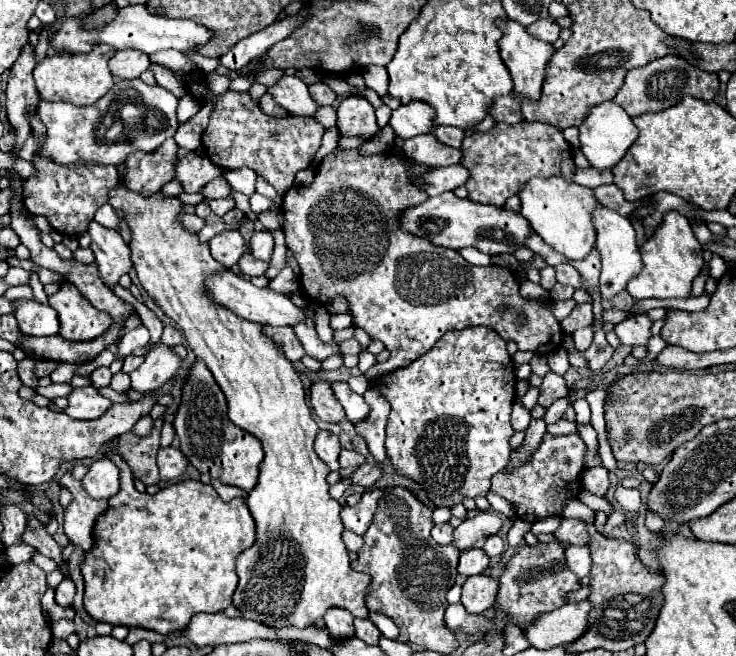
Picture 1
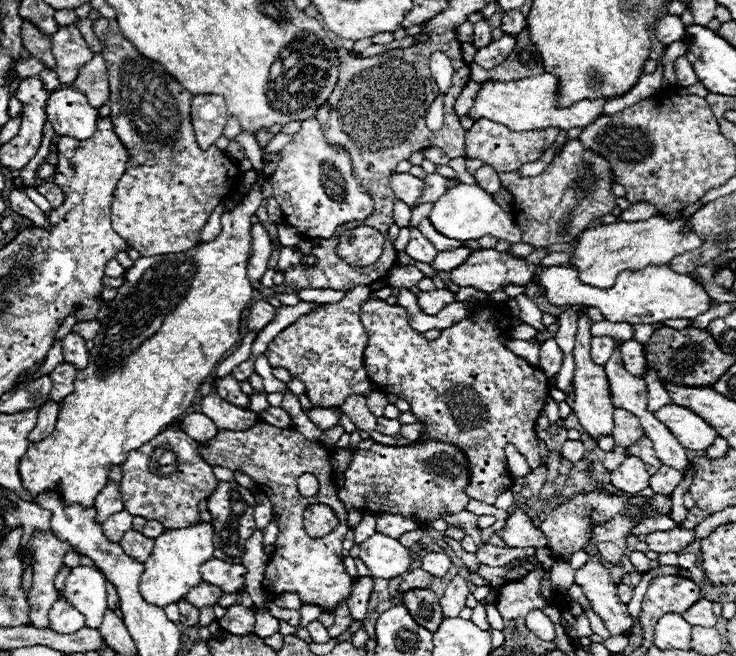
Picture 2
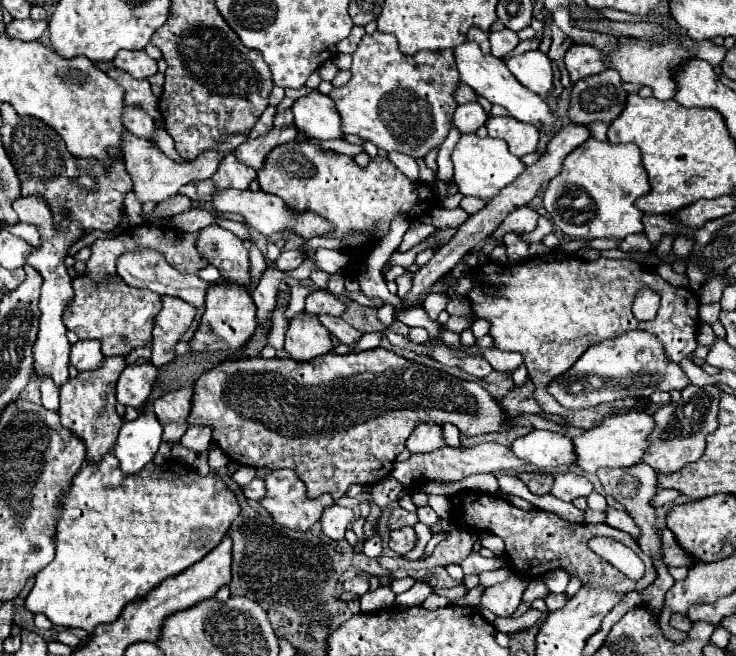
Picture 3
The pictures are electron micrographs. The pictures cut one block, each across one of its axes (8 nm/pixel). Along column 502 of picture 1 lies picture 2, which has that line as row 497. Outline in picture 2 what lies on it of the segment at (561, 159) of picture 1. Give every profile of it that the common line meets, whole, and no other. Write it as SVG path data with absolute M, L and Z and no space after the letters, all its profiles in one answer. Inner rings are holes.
M168 428L148 442L144 448L131 451L122 464L122 496L124 508L132 516L144 516L146 520L156 520L164 528L184 528L184 524L200 522L198 502L208 498L216 490L216 476L212 466L206 464L198 454L198 442L192 440L184 430ZM158 452L172 452L176 456L176 470L168 476L158 476L150 468L150 460Z

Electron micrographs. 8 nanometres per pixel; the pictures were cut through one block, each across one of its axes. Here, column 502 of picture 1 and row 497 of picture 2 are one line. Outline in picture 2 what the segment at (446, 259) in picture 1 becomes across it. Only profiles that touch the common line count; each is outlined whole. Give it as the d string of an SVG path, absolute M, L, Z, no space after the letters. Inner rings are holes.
M266 422L256 424L250 430L242 432L224 432L220 430L218 436L214 436L208 442L200 442L200 456L212 464L222 466L232 472L248 474L260 490L268 496L268 500L274 506L276 518L278 518L278 542L276 542L276 554L270 556L266 564L266 574L262 580L262 586L268 594L282 594L282 592L296 592L302 600L302 604L314 604L320 606L324 612L334 612L334 608L350 596L352 578L344 570L342 564L342 540L348 532L346 524L346 510L340 502L334 482L332 482L332 468L330 468L330 452L320 444L306 440L298 430L288 428L276 428ZM302 474L314 474L320 482L320 490L312 498L304 498L298 494L296 480ZM310 502L324 502L334 508L334 512L340 518L340 526L328 534L326 538L310 538L304 532L304 508Z

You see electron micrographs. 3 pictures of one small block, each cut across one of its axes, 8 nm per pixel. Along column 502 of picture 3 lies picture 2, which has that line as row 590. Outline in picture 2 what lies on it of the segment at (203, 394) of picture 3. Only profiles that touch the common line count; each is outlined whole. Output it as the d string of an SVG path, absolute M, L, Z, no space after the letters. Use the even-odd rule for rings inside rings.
M432 590L406 592L404 594L404 606L412 614L412 618L418 624L422 624L424 628L428 628L430 632L436 632L436 628L440 626L440 620L444 620L438 596Z

